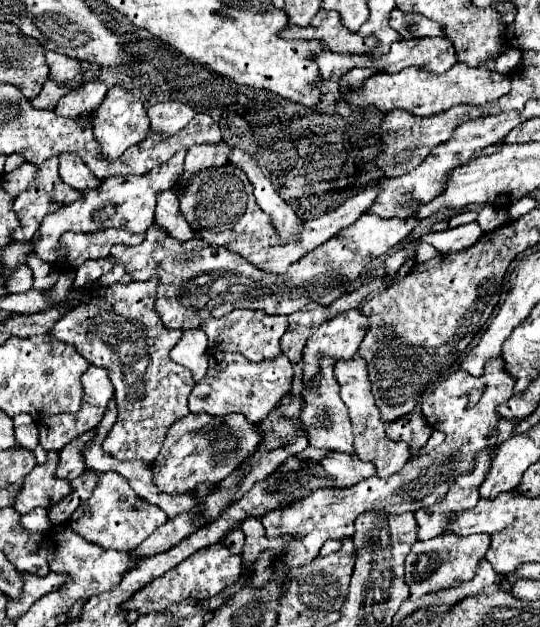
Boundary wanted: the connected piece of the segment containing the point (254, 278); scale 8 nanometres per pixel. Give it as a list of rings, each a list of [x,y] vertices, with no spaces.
[[[365,213],[361,219],[357,219],[357,223],[341,229],[321,247],[297,263],[291,263],[285,275],[269,275],[267,271],[253,267],[241,255],[219,245],[207,245],[201,239],[179,243],[155,223],[147,229],[147,239],[141,245],[117,245],[109,257],[115,261],[115,265],[123,265],[131,279],[135,279],[133,273],[137,273],[137,279],[141,279],[141,273],[147,277],[161,275],[155,297],[159,317],[165,327],[185,331],[197,329],[199,323],[209,317],[223,317],[235,309],[259,309],[269,315],[291,315],[293,311],[309,305],[309,301],[329,305],[349,291],[351,283],[361,275],[369,261],[385,257],[399,243],[403,243],[417,223],[419,219],[381,219],[377,215]]]

